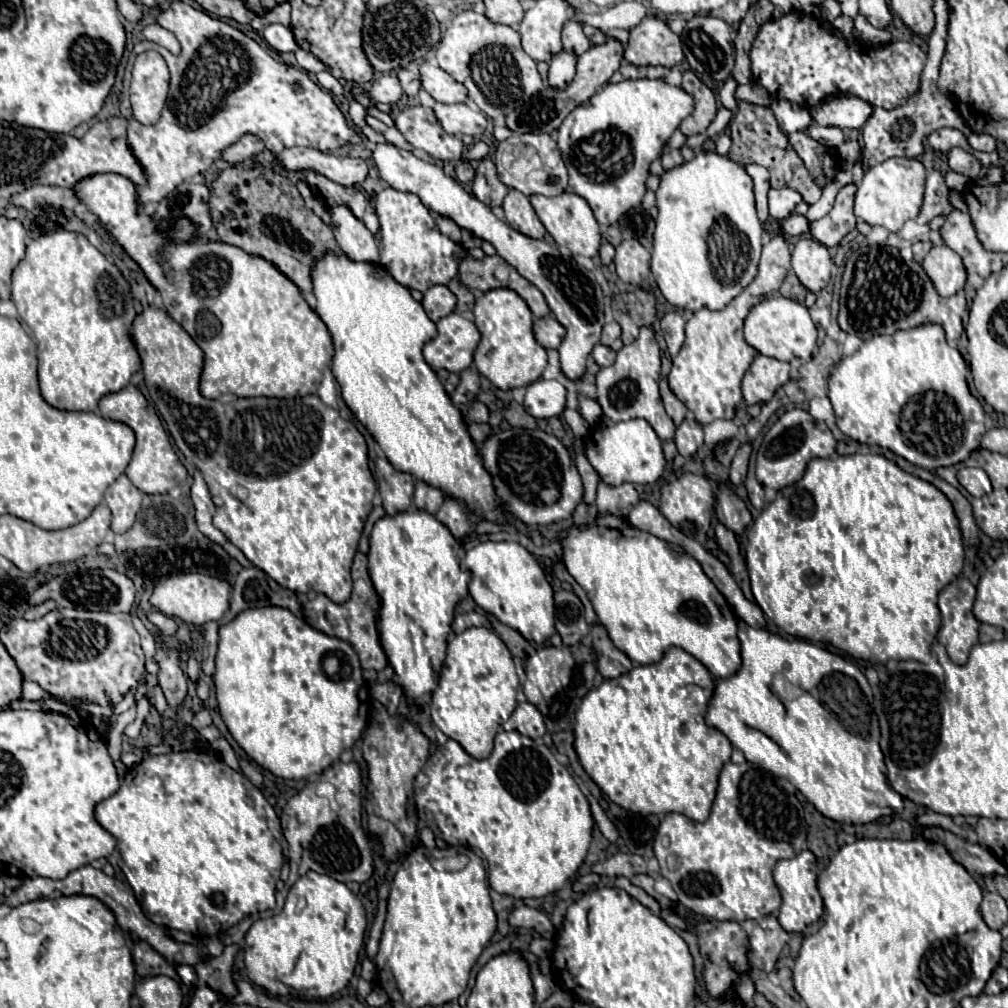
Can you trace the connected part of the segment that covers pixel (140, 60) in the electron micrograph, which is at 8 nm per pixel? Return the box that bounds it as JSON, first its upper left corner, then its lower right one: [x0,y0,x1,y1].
[130,52,170,124]

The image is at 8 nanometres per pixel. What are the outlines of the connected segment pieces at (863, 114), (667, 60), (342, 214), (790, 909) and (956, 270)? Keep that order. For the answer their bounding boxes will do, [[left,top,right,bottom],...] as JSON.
[[810,96,872,128],[624,18,684,68],[330,204,378,264],[774,850,824,932],[922,246,966,296]]

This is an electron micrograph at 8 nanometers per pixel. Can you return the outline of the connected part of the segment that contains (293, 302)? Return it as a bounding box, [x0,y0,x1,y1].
[74,174,334,398]

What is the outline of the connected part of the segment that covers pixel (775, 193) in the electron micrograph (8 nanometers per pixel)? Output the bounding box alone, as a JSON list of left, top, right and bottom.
[768,188,802,220]

